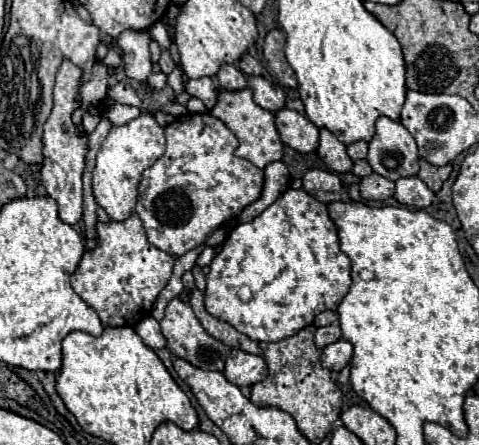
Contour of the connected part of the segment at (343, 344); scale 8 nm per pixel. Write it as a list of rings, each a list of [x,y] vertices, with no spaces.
[[[338,340],[338,342],[332,342],[328,344],[324,350],[322,350],[322,366],[332,370],[332,372],[340,372],[352,358],[352,344],[346,342],[346,340]]]

